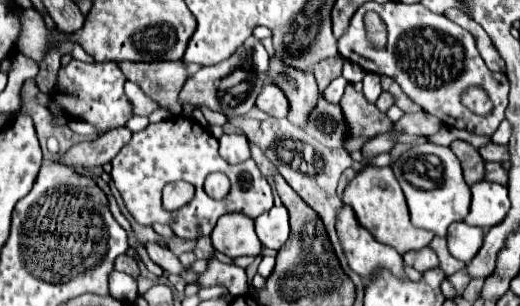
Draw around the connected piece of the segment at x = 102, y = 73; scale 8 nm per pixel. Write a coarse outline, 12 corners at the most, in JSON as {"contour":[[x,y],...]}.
{"contour":[[118,63],[61,66],[50,95],[100,135],[132,103]]}

